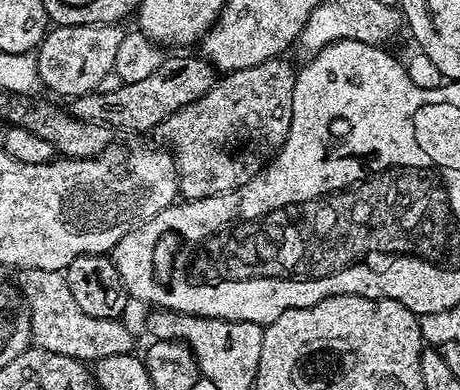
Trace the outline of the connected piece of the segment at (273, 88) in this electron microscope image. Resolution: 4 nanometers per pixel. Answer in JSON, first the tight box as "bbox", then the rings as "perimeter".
{"bbox":[158,57,297,200],"perimeter":[[[277,57],[262,61],[250,69],[227,72],[212,88],[192,104],[179,108],[158,128],[158,134],[165,139],[173,158],[176,160],[179,175],[179,194],[185,200],[205,199],[236,191],[246,181],[254,178],[268,166],[273,155],[279,151],[290,133],[292,102],[297,68],[287,63],[287,58]]]}

